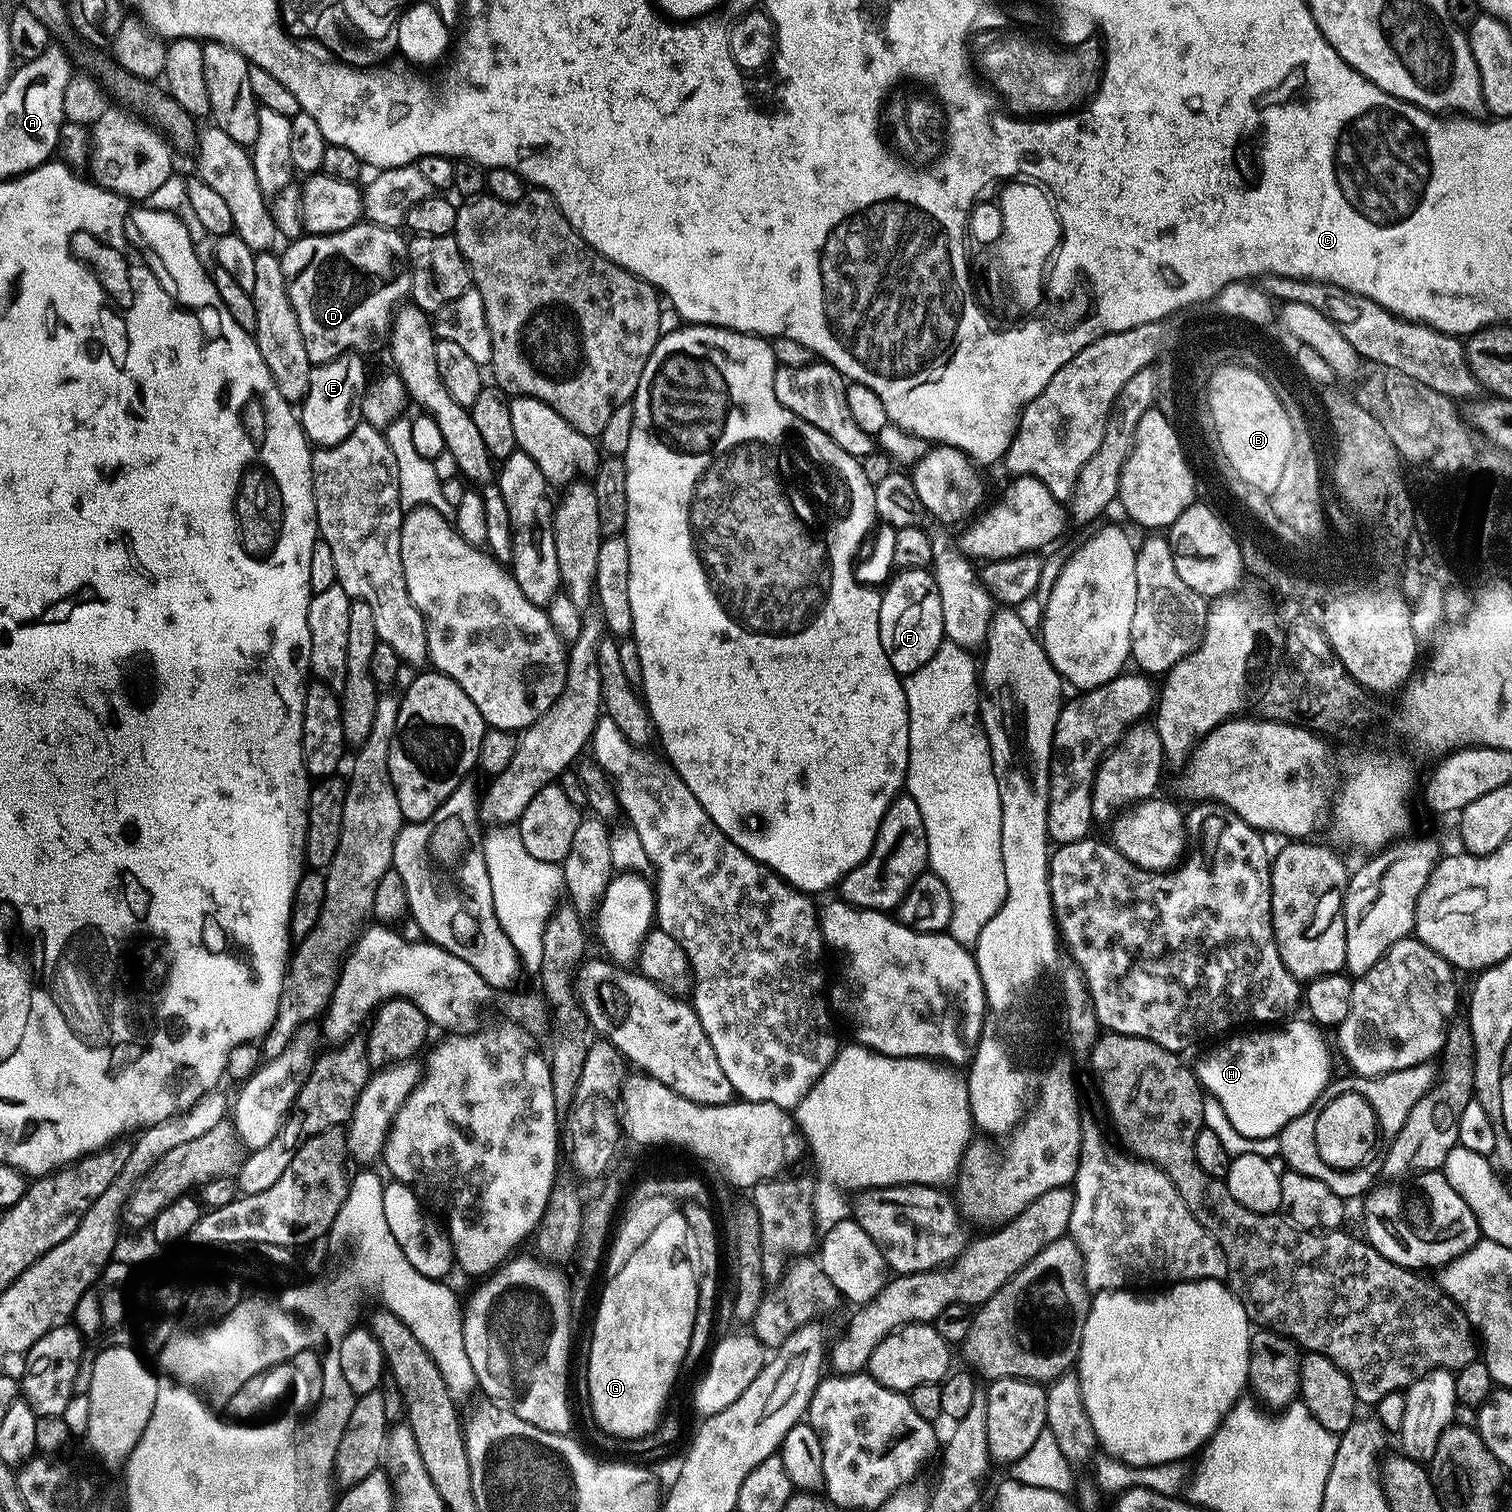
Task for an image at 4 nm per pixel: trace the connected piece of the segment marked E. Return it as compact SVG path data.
M343 352L338 358L313 367L308 393L298 408L300 425L313 445L329 448L345 440L356 429L358 420L354 409L359 405L366 387L364 360L359 352Z

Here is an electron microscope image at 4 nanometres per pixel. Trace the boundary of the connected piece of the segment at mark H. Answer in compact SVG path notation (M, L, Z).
M1296 1019L1265 1027L1265 1032L1229 1035L1225 1044L1210 1049L1205 1060L1194 1064L1201 1088L1218 1098L1230 1126L1246 1138L1276 1136L1290 1118L1313 1111L1322 1090L1333 1079L1325 1033L1311 1019Z

